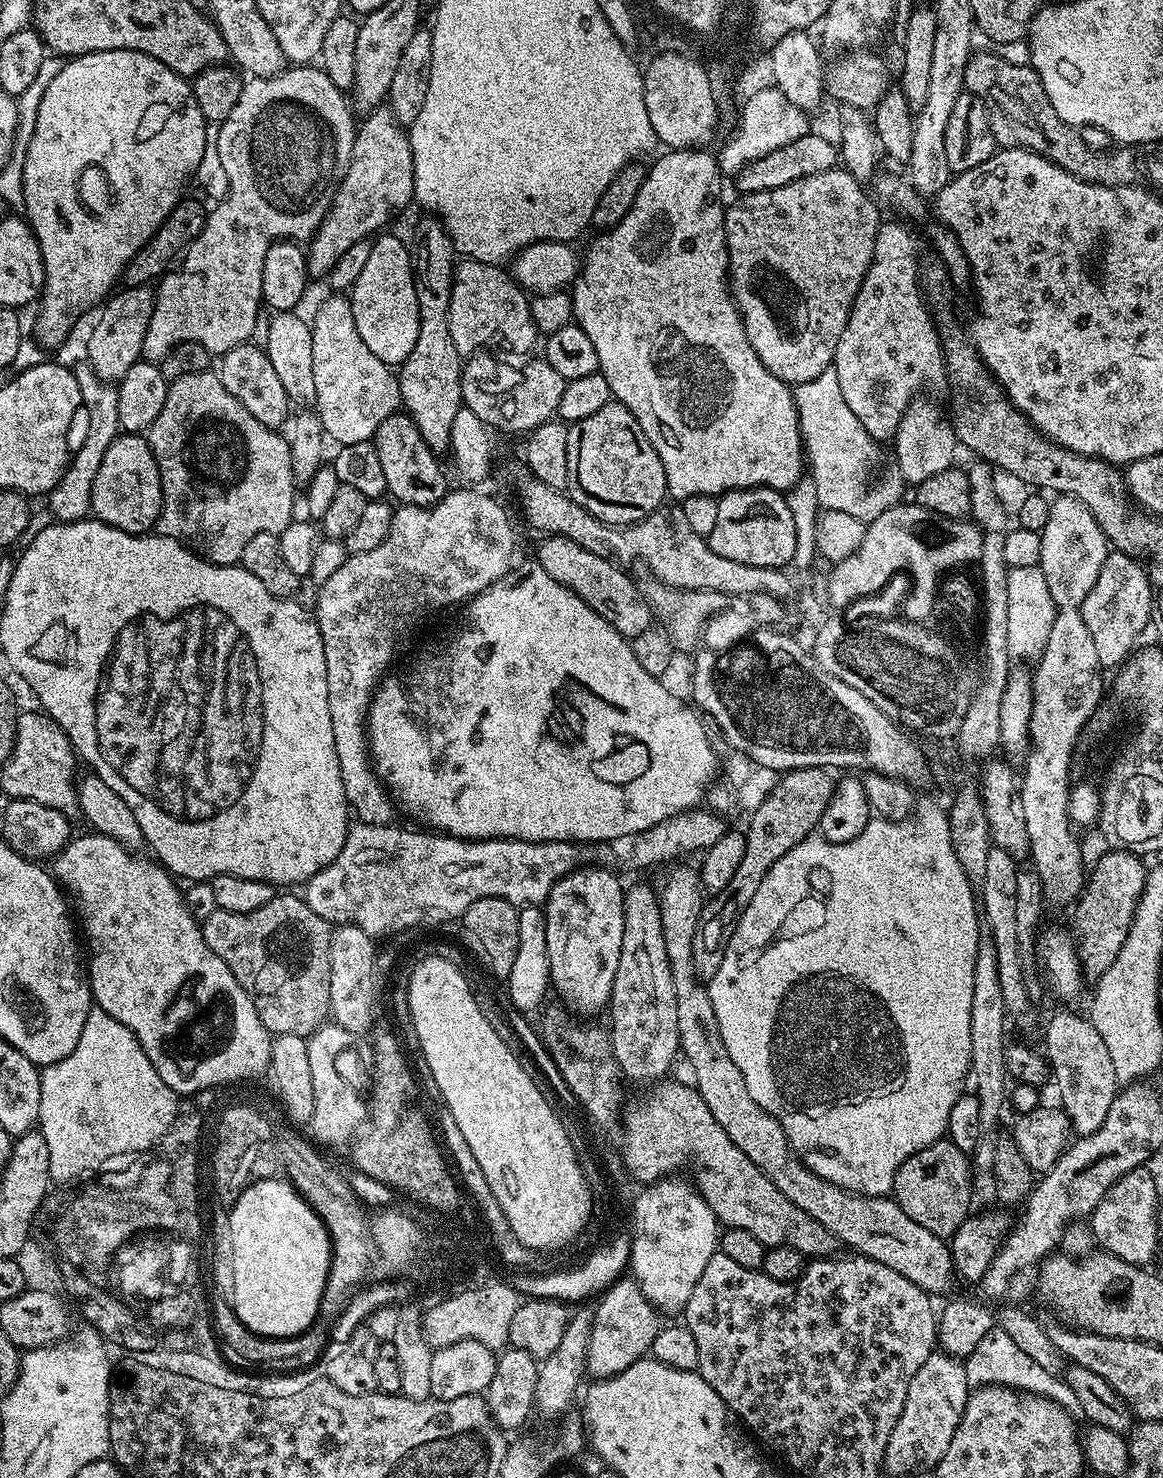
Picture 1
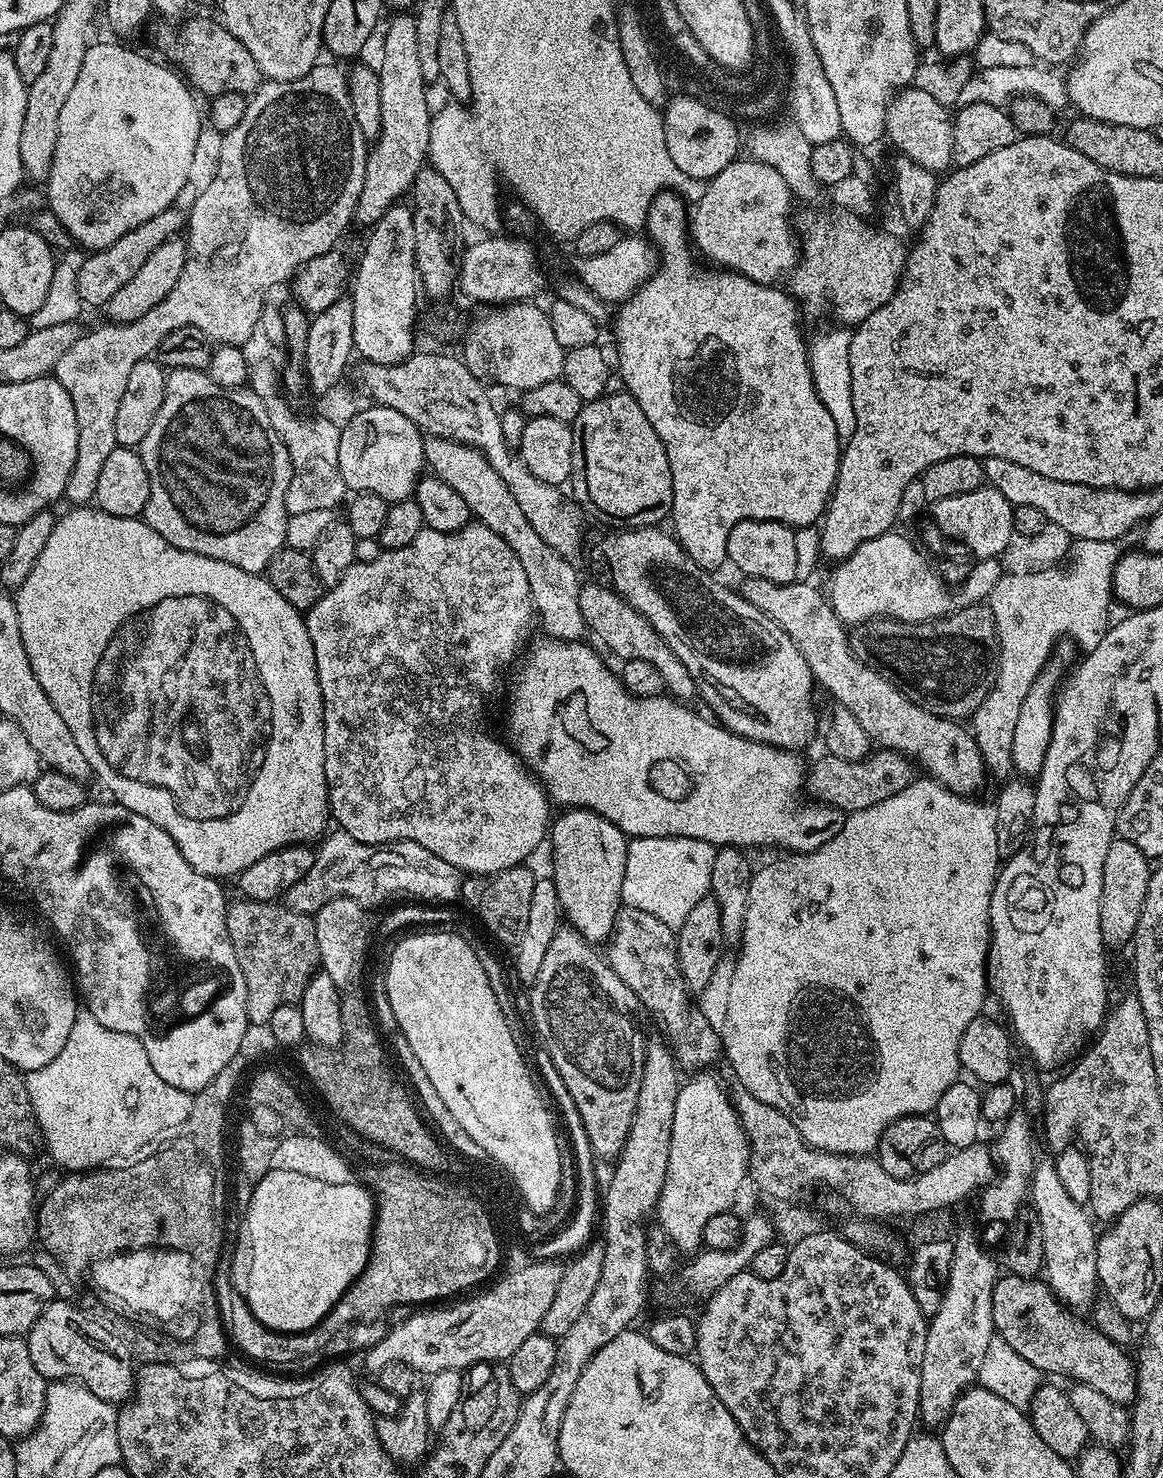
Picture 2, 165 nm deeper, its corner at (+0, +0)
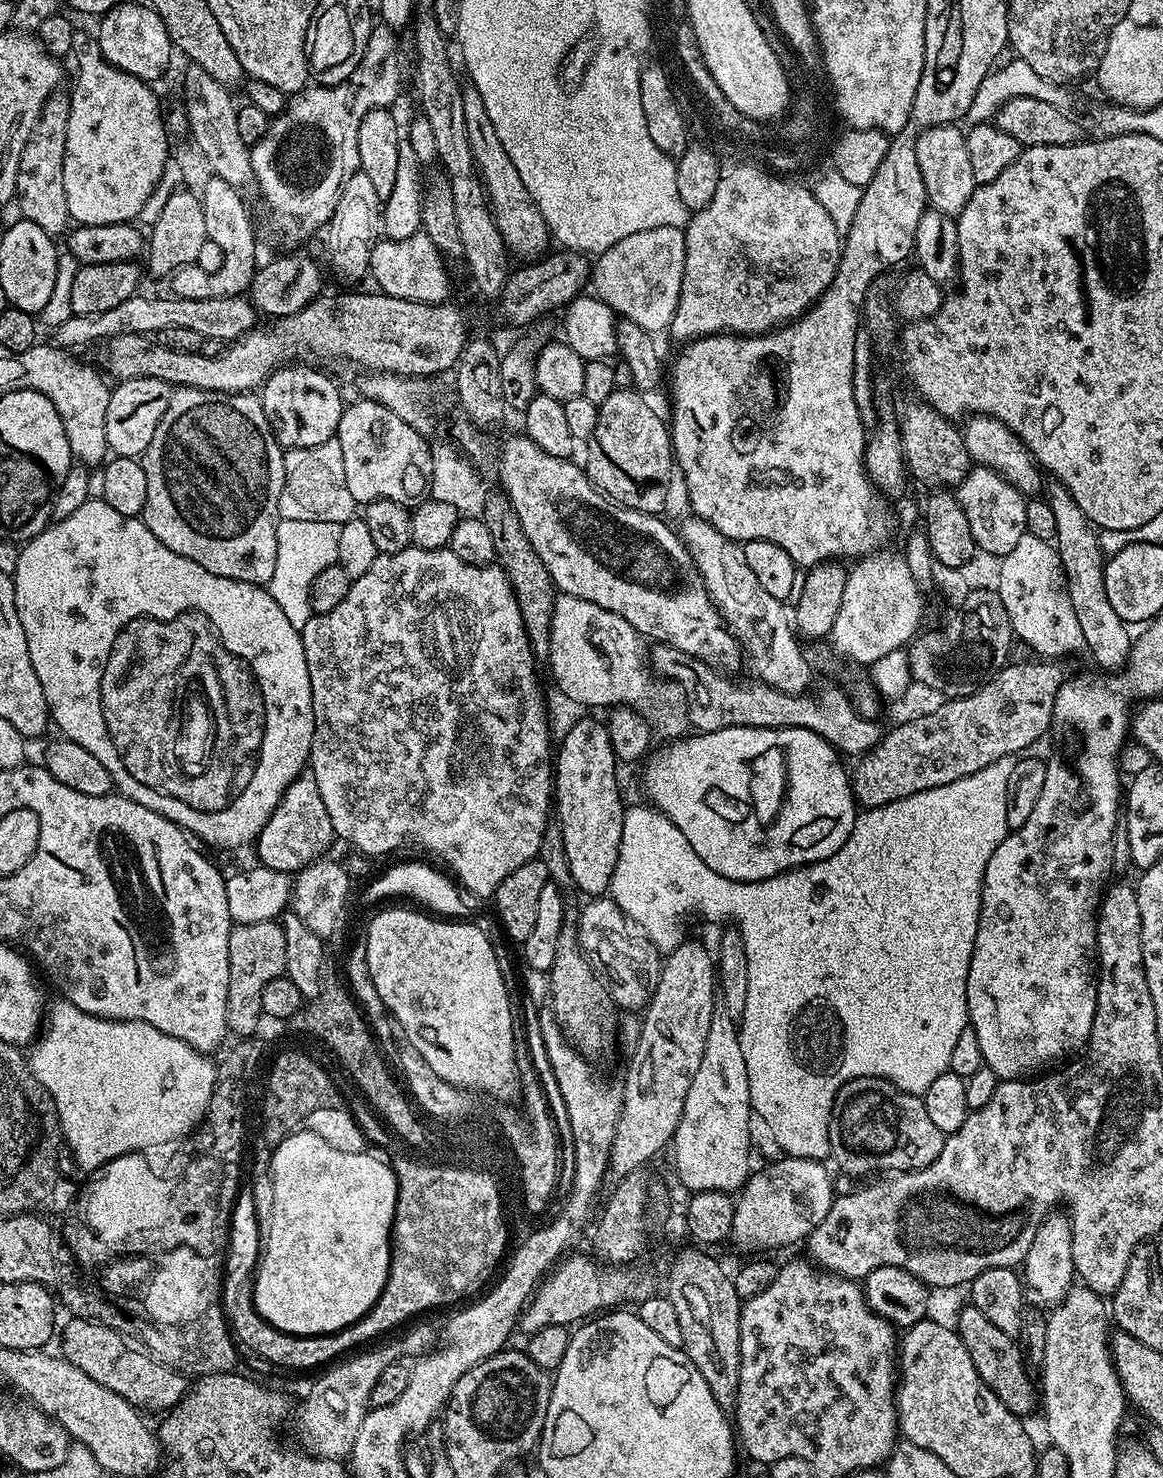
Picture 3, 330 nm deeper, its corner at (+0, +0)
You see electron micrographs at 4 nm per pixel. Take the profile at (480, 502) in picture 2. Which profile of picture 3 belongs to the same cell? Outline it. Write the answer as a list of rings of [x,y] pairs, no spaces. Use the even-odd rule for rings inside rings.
[[[557,595],[552,629],[550,630],[550,650],[546,662],[552,666],[552,674],[560,692],[576,704],[589,704],[592,708],[611,709],[613,706],[635,708],[646,717],[647,723],[654,729],[655,735],[664,738],[680,738],[689,731],[689,707],[684,693],[671,682],[658,682],[649,661],[646,659],[646,644],[639,632],[618,614],[594,606],[594,602],[580,600],[576,596]]]

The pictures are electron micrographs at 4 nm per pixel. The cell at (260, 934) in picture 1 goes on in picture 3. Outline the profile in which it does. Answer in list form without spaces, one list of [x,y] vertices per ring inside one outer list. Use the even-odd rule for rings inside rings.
[[[271,920],[233,927],[230,934],[230,984],[226,1010],[228,1030],[233,1037],[249,1038],[257,1035],[256,1027],[262,1021],[262,990],[266,990],[274,978],[285,975],[287,966],[288,951],[283,923]]]

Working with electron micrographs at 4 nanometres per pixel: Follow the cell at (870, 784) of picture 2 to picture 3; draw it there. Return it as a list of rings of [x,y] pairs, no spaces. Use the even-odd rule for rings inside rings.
[[[1009,662],[1005,664],[1004,667],[1001,668],[1000,671],[996,673],[996,675],[990,677],[990,679],[988,679],[988,681],[986,681],[986,683],[983,684],[983,686],[981,686],[981,688],[978,689],[973,696],[957,696],[955,698],[945,699],[943,702],[940,702],[944,704],[938,705],[937,708],[932,708],[929,710],[929,712],[924,712],[921,714],[921,716],[916,716],[913,718],[913,720],[908,720],[905,722],[905,724],[900,724],[897,726],[897,728],[890,729],[889,732],[887,729],[887,731],[885,731],[883,735],[881,735],[879,744],[876,744],[875,746],[873,746],[873,748],[871,748],[871,750],[869,750],[869,752],[866,752],[864,753],[863,756],[859,757],[859,759],[855,761],[856,769],[854,767],[851,769],[850,779],[852,781],[852,795],[855,796],[857,805],[859,805],[861,809],[877,808],[878,806],[882,806],[883,804],[889,804],[890,802],[894,802],[898,798],[906,798],[910,794],[918,794],[922,790],[930,790],[931,788],[937,788],[938,786],[946,786],[950,782],[958,782],[958,778],[966,778],[970,774],[974,774],[978,770],[982,770],[983,768],[985,768],[986,766],[990,766],[994,762],[998,762],[999,760],[1005,758],[1015,757],[1017,754],[1020,754],[1015,752],[1020,752],[1023,750],[1023,748],[1030,747],[1031,744],[1035,742],[1035,740],[1042,739],[1044,736],[1044,731],[1046,731],[1047,728],[1049,731],[1050,725],[1052,724],[1052,711],[1054,710],[1054,698],[1058,694],[1058,690],[1060,689],[1060,687],[1064,685],[1064,681],[1066,679],[1066,672],[1063,672],[1063,670],[1059,668],[1058,666],[1060,665],[1059,663],[1056,662],[1040,662],[1040,663],[1044,664],[1015,664],[1015,662]]]

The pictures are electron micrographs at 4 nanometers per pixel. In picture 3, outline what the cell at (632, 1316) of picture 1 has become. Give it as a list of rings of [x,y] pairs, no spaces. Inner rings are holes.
[[[784,1156],[780,1161],[766,1168],[753,1171],[735,1197],[734,1226],[732,1227],[731,1243],[740,1248],[753,1248],[756,1254],[763,1253],[763,1248],[784,1248],[787,1244],[807,1241],[808,1236],[830,1214],[830,1206],[835,1199],[836,1190],[832,1178],[823,1161],[798,1159]]]

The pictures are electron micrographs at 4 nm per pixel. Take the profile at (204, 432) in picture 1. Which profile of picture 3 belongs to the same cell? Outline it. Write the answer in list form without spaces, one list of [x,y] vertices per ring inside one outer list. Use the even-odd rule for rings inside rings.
[[[176,388],[160,413],[158,430],[144,452],[146,506],[144,524],[174,554],[198,562],[210,574],[267,586],[274,578],[278,554],[276,526],[281,519],[279,495],[284,484],[285,449],[277,442],[259,395],[252,392],[215,392]]]

